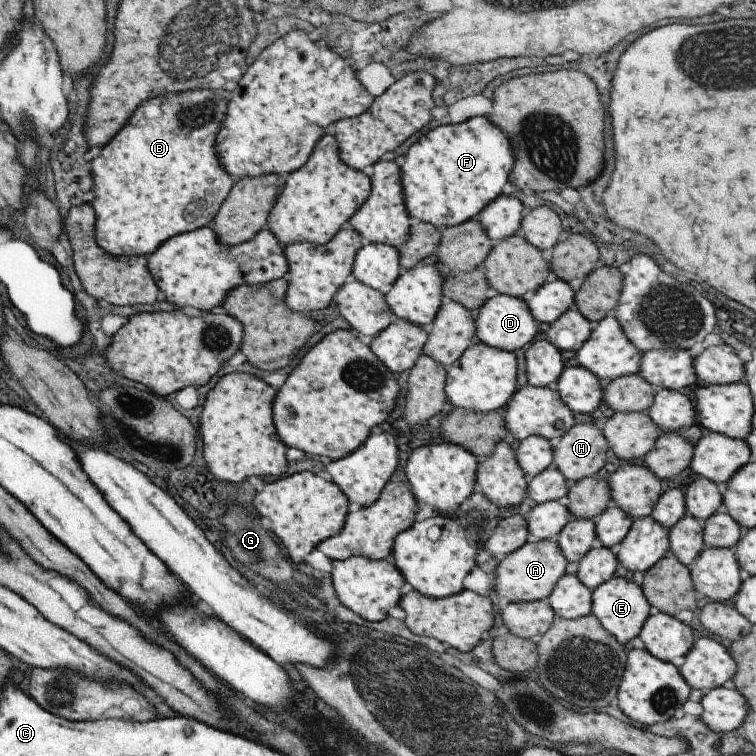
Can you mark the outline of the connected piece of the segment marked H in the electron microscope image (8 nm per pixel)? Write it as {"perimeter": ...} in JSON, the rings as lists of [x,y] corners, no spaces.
{"perimeter":[[[594,422],[574,425],[553,442],[553,467],[562,472],[567,486],[592,477],[606,466],[608,440]]]}

